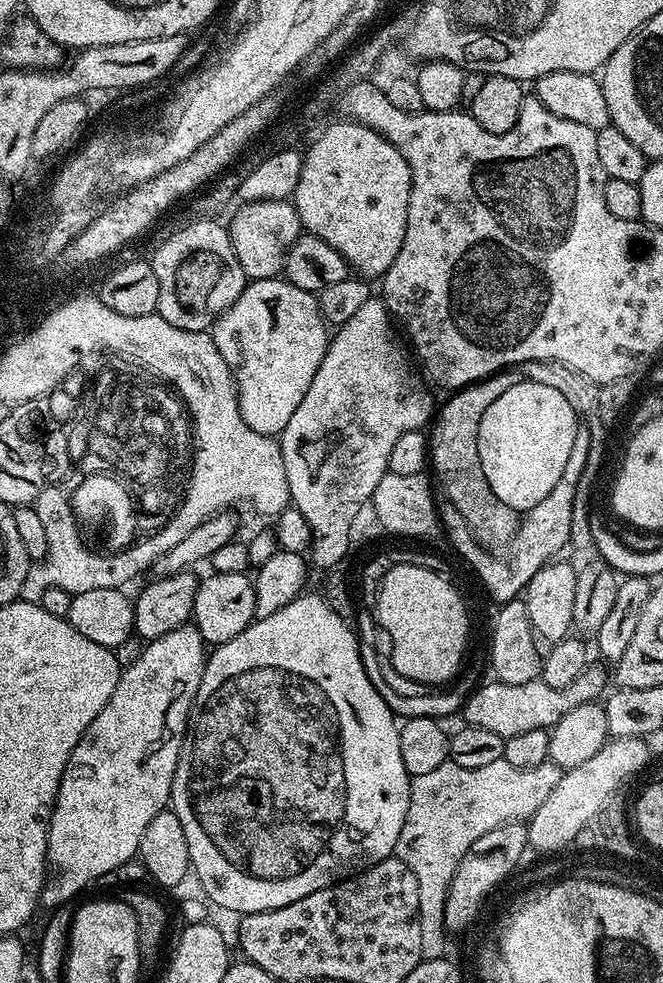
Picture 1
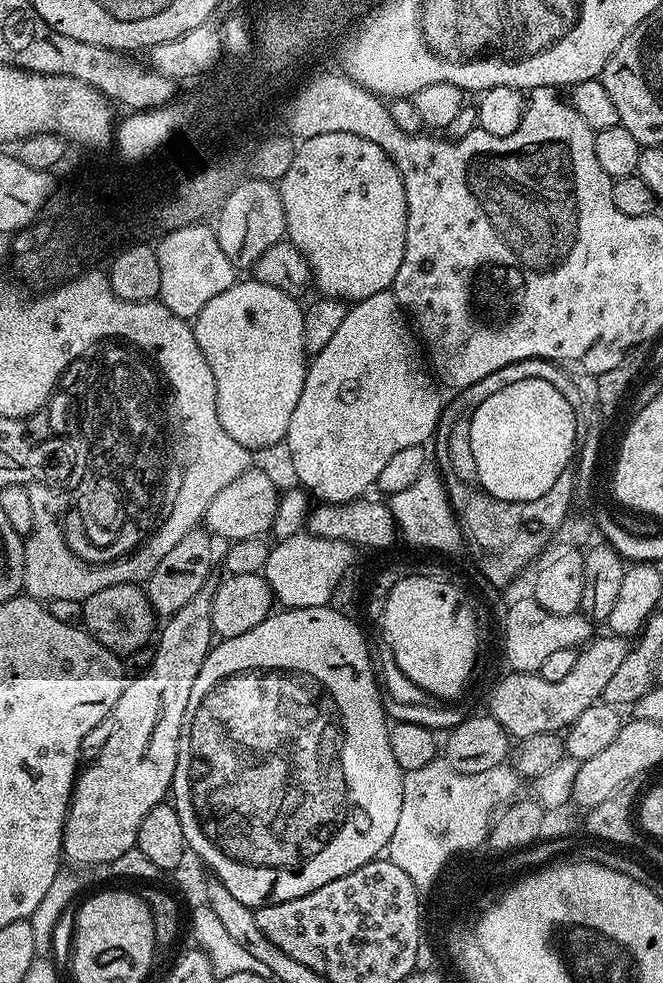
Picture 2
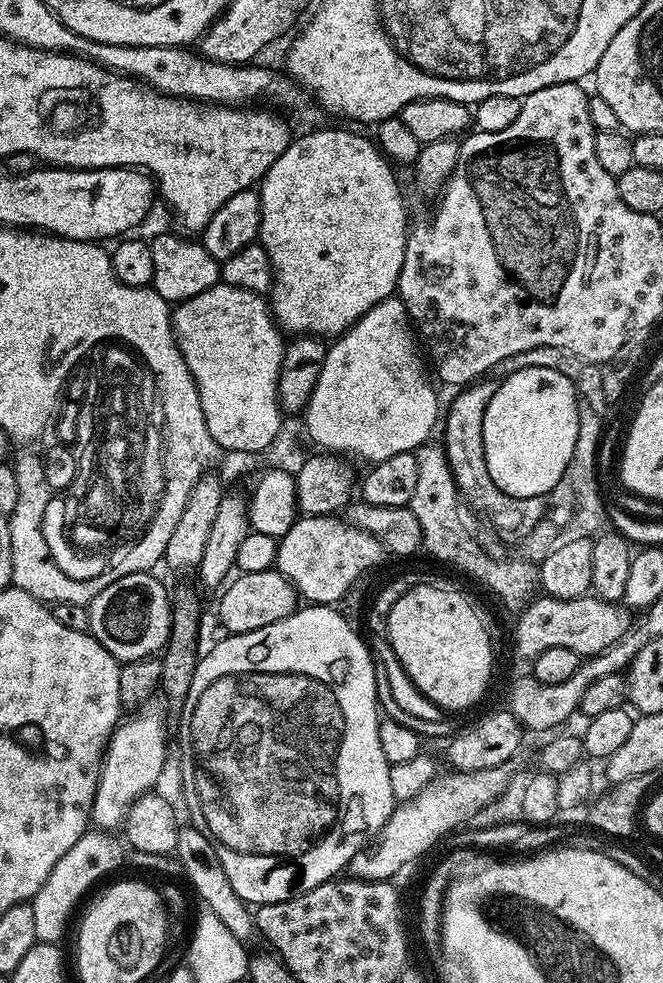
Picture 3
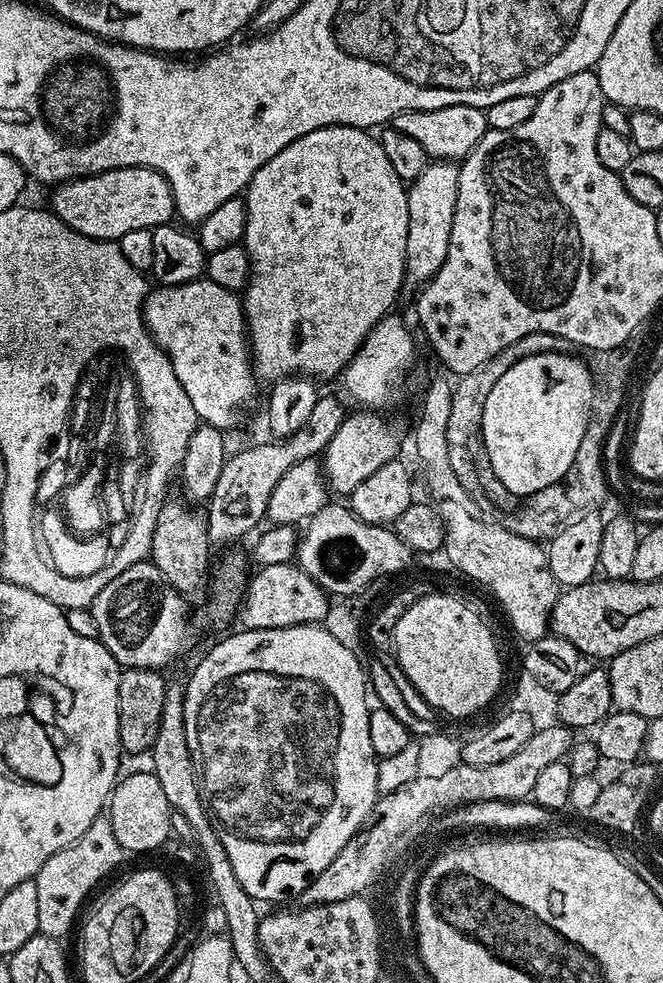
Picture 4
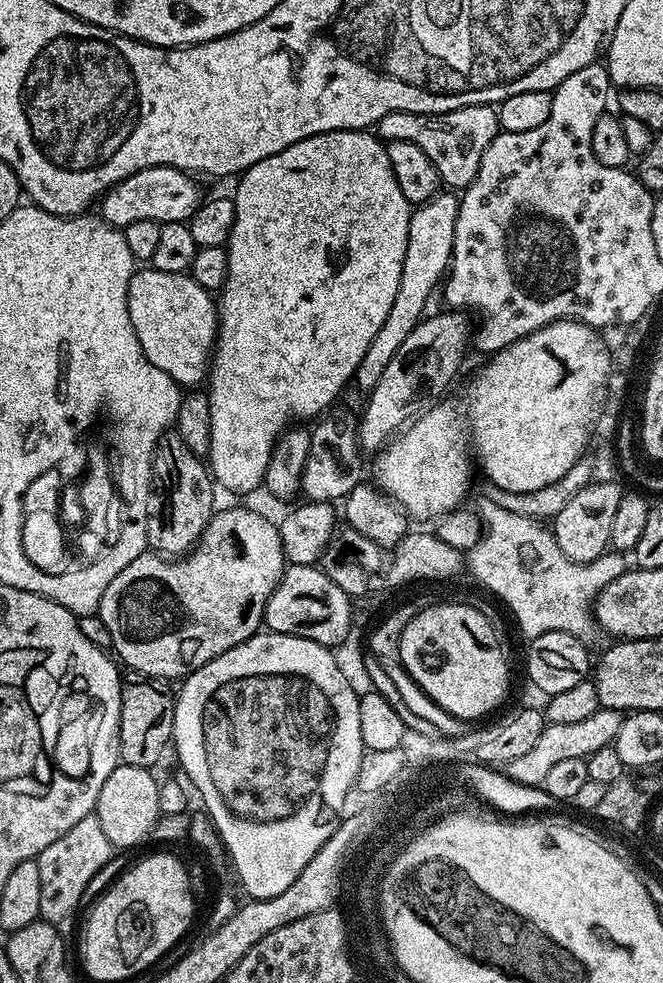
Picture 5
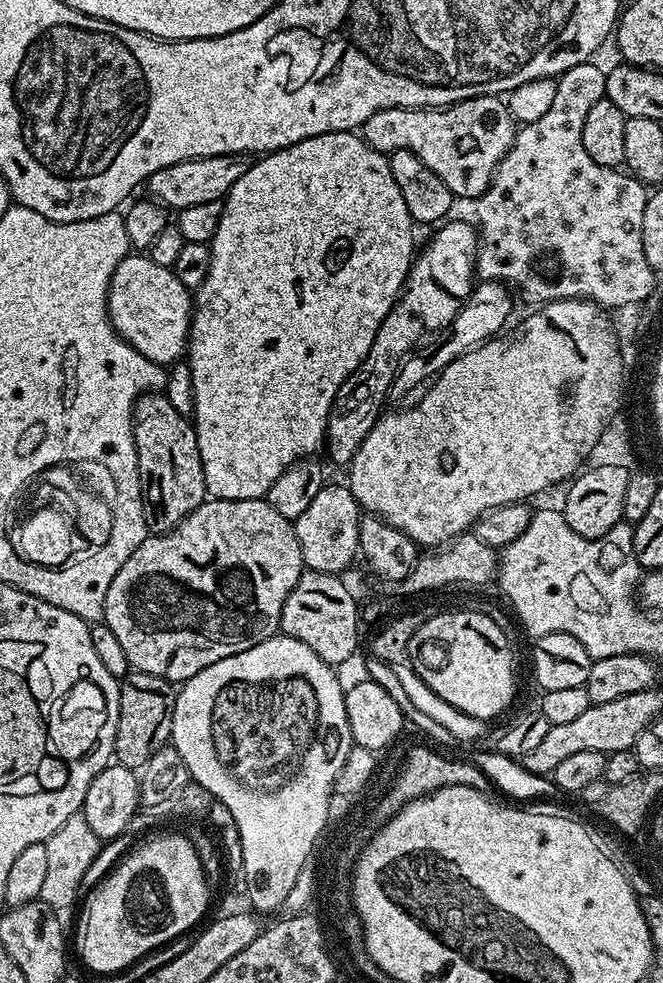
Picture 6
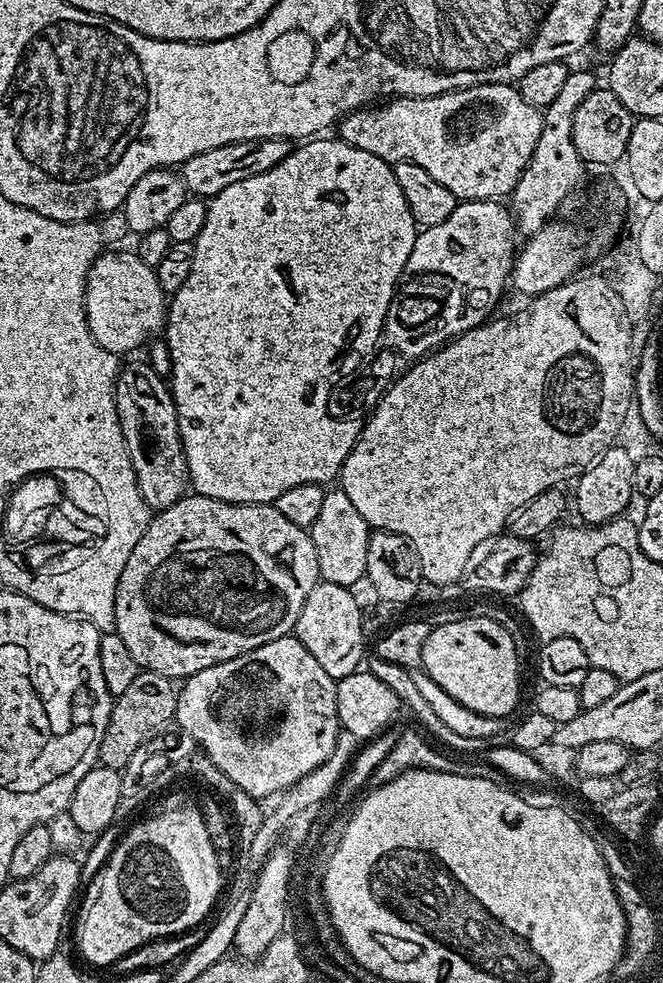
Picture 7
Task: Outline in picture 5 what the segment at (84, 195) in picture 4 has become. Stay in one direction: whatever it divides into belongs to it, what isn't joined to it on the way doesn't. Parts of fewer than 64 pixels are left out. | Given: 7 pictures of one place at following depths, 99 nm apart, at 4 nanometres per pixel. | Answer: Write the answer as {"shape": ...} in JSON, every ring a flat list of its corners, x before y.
{"shape":[[158,165,157,168,138,170,138,174,130,174,113,188,109,188,98,201,99,219,113,224,115,228,124,229,130,222,146,222,156,220,160,224,166,222,187,222,202,203,200,188,196,185,195,175,177,168]]}

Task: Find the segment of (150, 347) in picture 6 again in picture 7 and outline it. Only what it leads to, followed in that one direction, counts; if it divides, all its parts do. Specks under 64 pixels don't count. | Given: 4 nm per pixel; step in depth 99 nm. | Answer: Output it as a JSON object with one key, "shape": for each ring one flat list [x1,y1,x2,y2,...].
{"shape":[[109,250,100,255,90,266,86,278,84,309,94,334,94,342,117,354,143,349,163,329,168,314,169,301,158,286,156,270,146,266,135,251]]}

